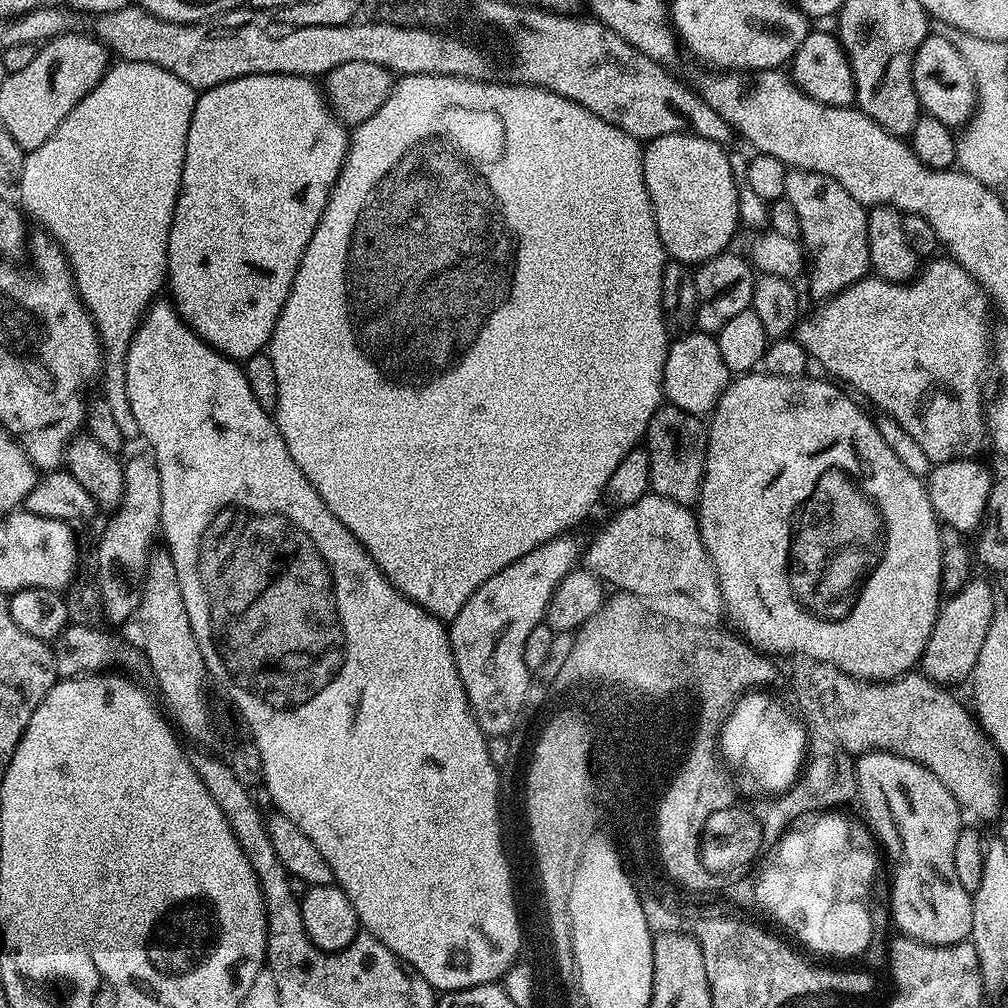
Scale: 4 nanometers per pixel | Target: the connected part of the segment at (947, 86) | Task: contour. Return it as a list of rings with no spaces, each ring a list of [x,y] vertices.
[[[929,34],[912,59],[912,85],[920,99],[921,109],[936,116],[938,122],[949,126],[963,126],[976,111],[976,83],[968,71],[968,64],[960,59],[960,51],[946,38]]]

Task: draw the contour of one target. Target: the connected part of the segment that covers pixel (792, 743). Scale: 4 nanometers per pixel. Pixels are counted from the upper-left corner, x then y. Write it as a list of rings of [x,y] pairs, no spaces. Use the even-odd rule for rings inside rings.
[[[760,690],[749,691],[740,696],[721,727],[719,751],[723,761],[736,772],[742,772],[737,777],[739,789],[748,794],[784,794],[796,783],[800,768],[800,752],[802,752],[802,730],[797,717],[787,712],[785,705],[778,699],[775,704],[768,704],[768,694]]]

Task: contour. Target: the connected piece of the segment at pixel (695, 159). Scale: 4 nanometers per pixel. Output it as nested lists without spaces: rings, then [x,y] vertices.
[[[692,133],[664,135],[649,141],[644,148],[643,170],[647,192],[655,210],[655,225],[658,226],[659,240],[667,257],[675,263],[699,266],[712,257],[720,255],[739,229],[738,198],[739,183],[734,178],[727,149],[713,140],[704,139]]]

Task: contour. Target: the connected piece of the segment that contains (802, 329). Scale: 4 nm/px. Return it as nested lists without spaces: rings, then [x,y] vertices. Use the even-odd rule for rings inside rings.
[[[951,258],[940,259],[933,259],[929,263],[933,264],[925,272],[923,269],[915,277],[916,288],[912,288],[911,283],[892,284],[888,280],[881,280],[875,274],[869,274],[857,284],[843,288],[837,296],[828,297],[827,300],[816,306],[809,320],[807,318],[801,319],[794,329],[794,339],[807,350],[809,357],[815,363],[817,360],[829,372],[825,372],[829,377],[835,378],[841,385],[851,389],[853,393],[861,392],[870,403],[877,404],[881,408],[880,412],[885,417],[900,423],[903,430],[906,430],[906,433],[910,434],[915,442],[918,442],[919,448],[923,449],[923,453],[932,461],[933,465],[949,463],[952,460],[971,460],[980,456],[979,452],[983,450],[984,444],[986,448],[986,441],[989,439],[986,400],[980,397],[980,387],[984,384],[984,375],[987,374],[988,368],[990,372],[990,361],[994,356],[994,332],[991,327],[988,329],[988,308],[990,309],[988,293],[980,287],[979,282],[961,264],[957,264]]]

